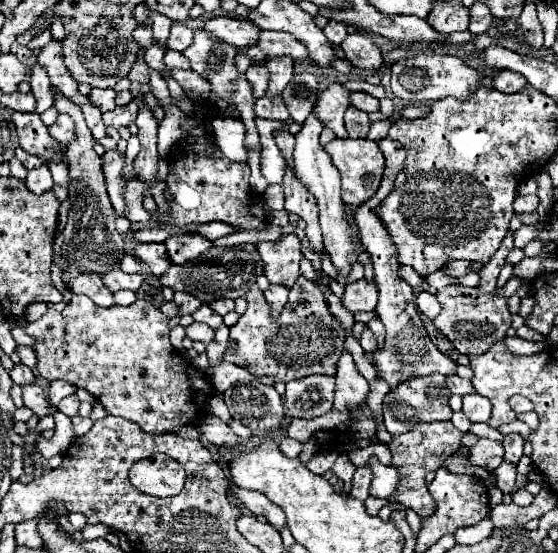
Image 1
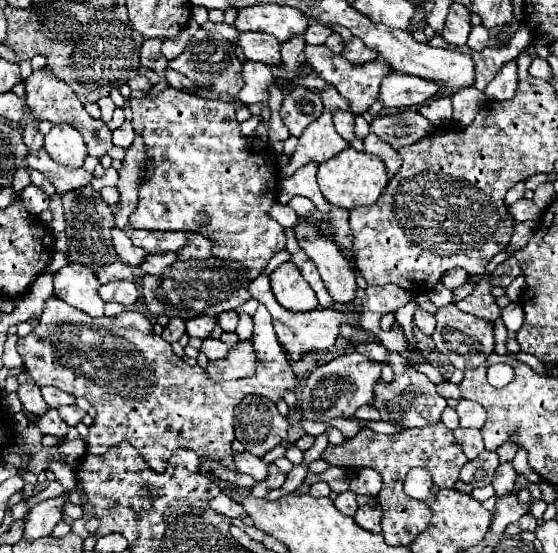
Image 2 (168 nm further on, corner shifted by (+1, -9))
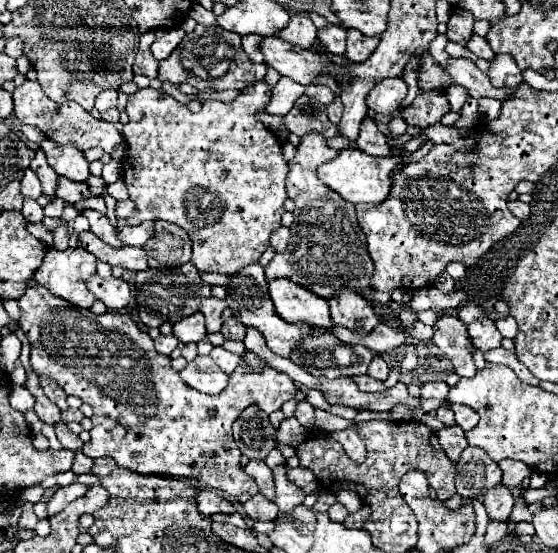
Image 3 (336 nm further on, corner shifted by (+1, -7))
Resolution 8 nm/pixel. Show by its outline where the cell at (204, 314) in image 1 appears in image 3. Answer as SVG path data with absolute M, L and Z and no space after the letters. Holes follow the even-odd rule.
M195 312L193 316L181 318L179 322L173 324L173 334L179 338L179 342L189 344L189 342L199 342L207 336L205 330L205 316L201 312Z

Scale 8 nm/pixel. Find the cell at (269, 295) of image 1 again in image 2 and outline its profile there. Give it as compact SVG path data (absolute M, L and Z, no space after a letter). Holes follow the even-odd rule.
M55 296L49 298L49 300L45 302L43 314L41 314L41 318L39 318L39 324L37 324L25 338L19 338L19 340L17 340L17 352L21 354L21 358L23 358L23 362L25 362L25 370L27 370L29 376L35 380L37 386L57 386L57 388L61 388L63 392L69 392L69 394L73 394L73 396L77 396L77 398L79 398L79 396L81 396L81 398L87 398L89 404L97 410L97 422L91 424L91 428L89 428L89 442L87 442L87 450L89 450L91 454L105 454L109 446L115 446L115 444L127 440L127 442L131 442L131 444L137 448L137 452L147 460L149 468L153 468L155 472L165 472L165 464L167 464L169 456L173 454L173 450L177 450L177 448L191 448L191 450L197 452L197 456L207 454L207 456L211 456L213 460L221 462L223 466L235 470L233 458L231 458L231 456L233 456L231 442L233 442L233 438L235 438L235 432L233 432L233 408L235 408L235 406L241 402L241 398L245 398L247 394L267 396L267 398L271 398L273 402L277 402L279 398L283 398L283 392L285 392L285 390L295 392L295 390L299 388L299 380L295 378L295 374L293 374L293 370L291 370L291 366L289 366L289 362L287 362L287 356L285 356L285 352L281 350L281 344L277 342L277 334L273 334L273 318L271 318L269 310L267 310L265 306L259 306L257 312L255 312L255 316L253 316L253 322L255 322L253 344L255 344L257 360L259 360L257 372L255 372L253 378L241 378L241 380L229 380L229 382L211 382L211 378L205 376L205 370L203 370L201 366L189 366L183 358L179 358L179 356L171 350L171 344L169 344L169 342L165 342L161 336L153 334L153 324L151 324L151 320L149 320L147 316L143 316L141 312L125 310L125 312L121 312L121 314L115 316L115 318L107 318L107 316L103 316L103 318L91 318L89 314L85 314L85 312L81 312L81 310L73 308L73 306L69 306L67 302L63 302L63 300L55 298Z

